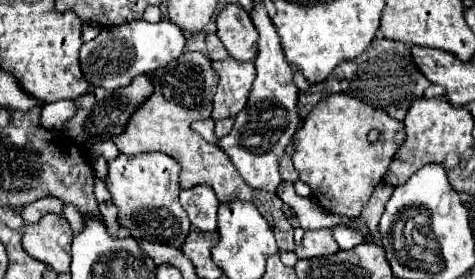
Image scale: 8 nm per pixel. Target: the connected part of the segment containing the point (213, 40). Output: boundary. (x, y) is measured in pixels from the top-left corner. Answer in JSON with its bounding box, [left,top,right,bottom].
[206,33,229,61]

